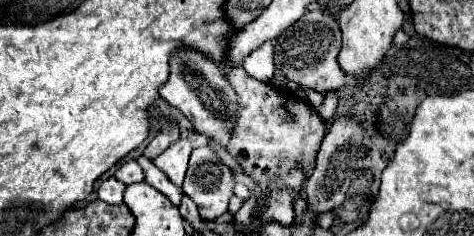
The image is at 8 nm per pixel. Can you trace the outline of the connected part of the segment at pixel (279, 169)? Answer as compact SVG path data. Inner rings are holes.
M242 67L232 69L228 81L238 93L238 123L234 127L228 153L250 173L250 177L258 181L272 183L282 179L290 167L294 167L296 159L302 159L304 171L312 171L316 153L320 149L324 137L324 121L310 113L306 103L300 103L296 97L282 93L270 83L260 83L254 77L246 75Z

